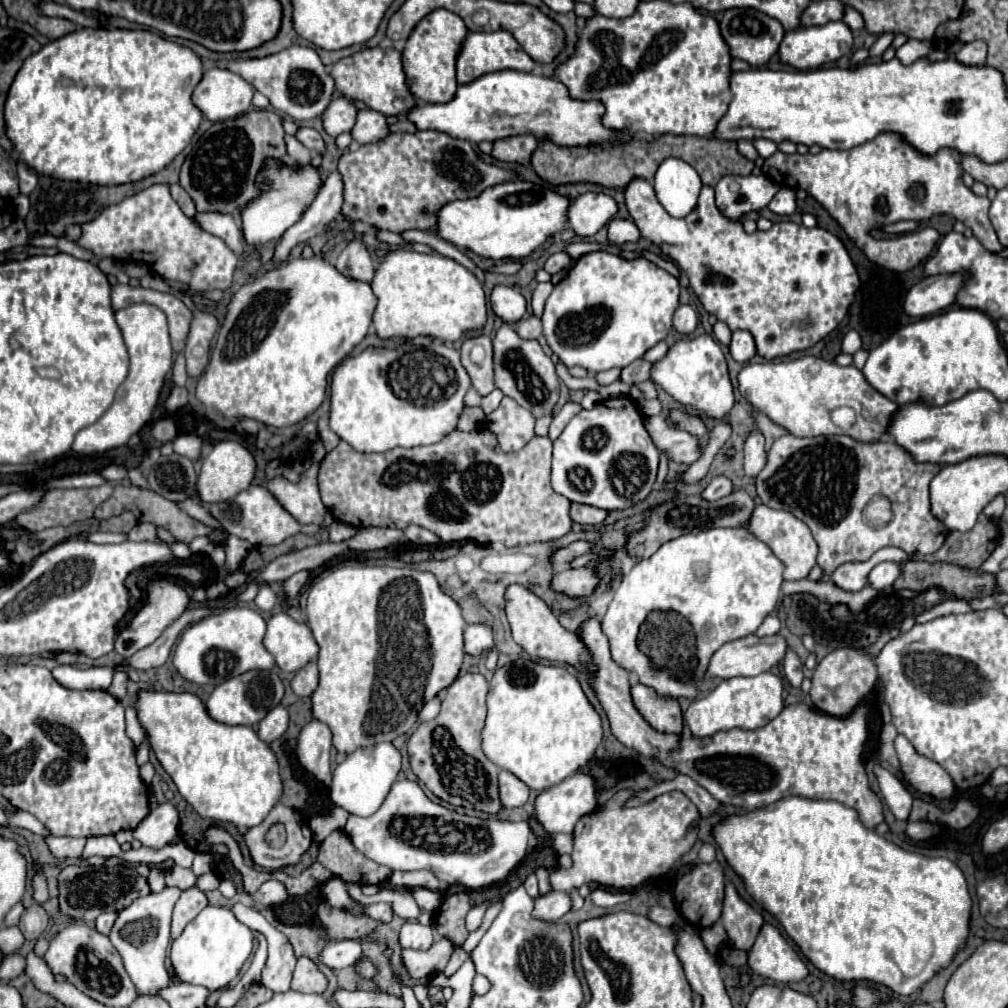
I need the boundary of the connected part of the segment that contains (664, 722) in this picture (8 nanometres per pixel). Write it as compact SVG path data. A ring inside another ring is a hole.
M639 682L631 686L631 698L639 714L655 730L669 732L669 734L681 734L683 716L681 716L679 702L675 698L663 698L651 686L645 686Z

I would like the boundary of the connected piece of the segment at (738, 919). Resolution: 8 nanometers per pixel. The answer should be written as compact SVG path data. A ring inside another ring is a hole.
M729 882L725 884L725 900L723 900L723 912L721 912L721 922L729 934L729 940L735 948L749 950L757 938L757 930L763 924L763 916L747 904L737 888Z

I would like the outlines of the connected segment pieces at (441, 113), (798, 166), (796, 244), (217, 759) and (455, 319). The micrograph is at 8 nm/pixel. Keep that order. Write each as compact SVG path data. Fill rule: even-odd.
M517 70L489 72L469 84L459 84L453 100L445 104L421 102L407 112L407 120L411 120L417 130L439 130L449 134L451 138L463 138L471 142L495 142L497 138L505 138L505 134L533 134L537 140L553 138L553 142L557 142L559 146L581 146L581 142L613 142L609 138L611 130L605 130L605 126L601 126L601 102L573 102L573 98L565 94L565 86L561 86L561 82Z
M883 132L873 142L865 142L851 150L823 148L819 154L775 152L765 160L761 170L777 184L803 188L811 194L841 224L851 240L859 238L859 234L869 234L875 226L949 214L969 226L987 250L1003 250L989 220L989 198L973 194L971 188L963 184L961 164L949 148L941 148L937 154L927 156L899 134Z
M633 178L625 190L623 190L623 196L625 196L625 206L631 214L631 218L635 220L637 228L641 230L641 236L647 238L649 242L653 242L655 246L673 246L673 250L677 250L677 266L687 274L689 278L689 286L693 288L693 292L697 294L697 298L701 300L703 308L709 312L709 314L715 314L719 320L723 320L731 330L749 330L755 338L755 348L757 348L757 354L763 356L765 360L773 360L773 358L779 358L779 356L785 356L785 354L791 354L791 352L799 352L799 350L805 350L805 348L811 348L815 346L819 340L823 340L829 332L833 332L837 328L837 324L845 318L847 310L849 310L849 304L853 302L855 298L855 292L857 292L857 286L859 286L859 278L857 278L857 270L845 250L845 246L841 244L841 240L837 236L833 236L831 232L823 230L823 228L805 228L805 226L799 226L795 222L775 222L767 232L759 232L755 230L753 234L747 234L743 230L743 224L741 222L735 222L735 220L729 220L721 214L721 210L715 206L715 194L713 194L713 188L711 186L703 186L701 188L701 196L699 196L699 202L695 206L695 210L691 214L687 214L685 218L673 218L665 212L665 208L657 202L655 198L655 192L653 192L653 184L649 180L643 180L643 178Z
M141 690L135 708L157 760L199 816L247 830L259 826L281 800L283 782L277 758L251 726L229 726L213 720L193 694Z
M405 248L389 250L371 280L377 296L373 324L379 338L435 336L455 342L467 330L485 326L485 292L481 282L459 262L441 254L419 254Z

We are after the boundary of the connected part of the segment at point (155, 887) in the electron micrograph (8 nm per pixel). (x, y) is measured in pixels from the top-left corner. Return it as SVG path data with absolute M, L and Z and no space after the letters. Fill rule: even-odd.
M151 868L151 874L149 874L149 884L151 884L151 890L153 892L161 892L165 888L165 880L163 880L163 872L159 868Z

